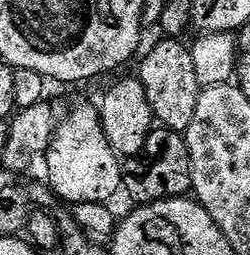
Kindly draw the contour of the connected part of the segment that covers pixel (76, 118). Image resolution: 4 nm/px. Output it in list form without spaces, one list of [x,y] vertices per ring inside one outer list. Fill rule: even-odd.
[[[81,104],[74,112],[69,112],[53,131],[53,141],[44,157],[43,164],[49,167],[48,187],[58,201],[66,200],[66,205],[77,203],[110,203],[116,192],[122,191],[121,166],[117,152],[107,142],[103,134],[101,113],[96,107]]]

